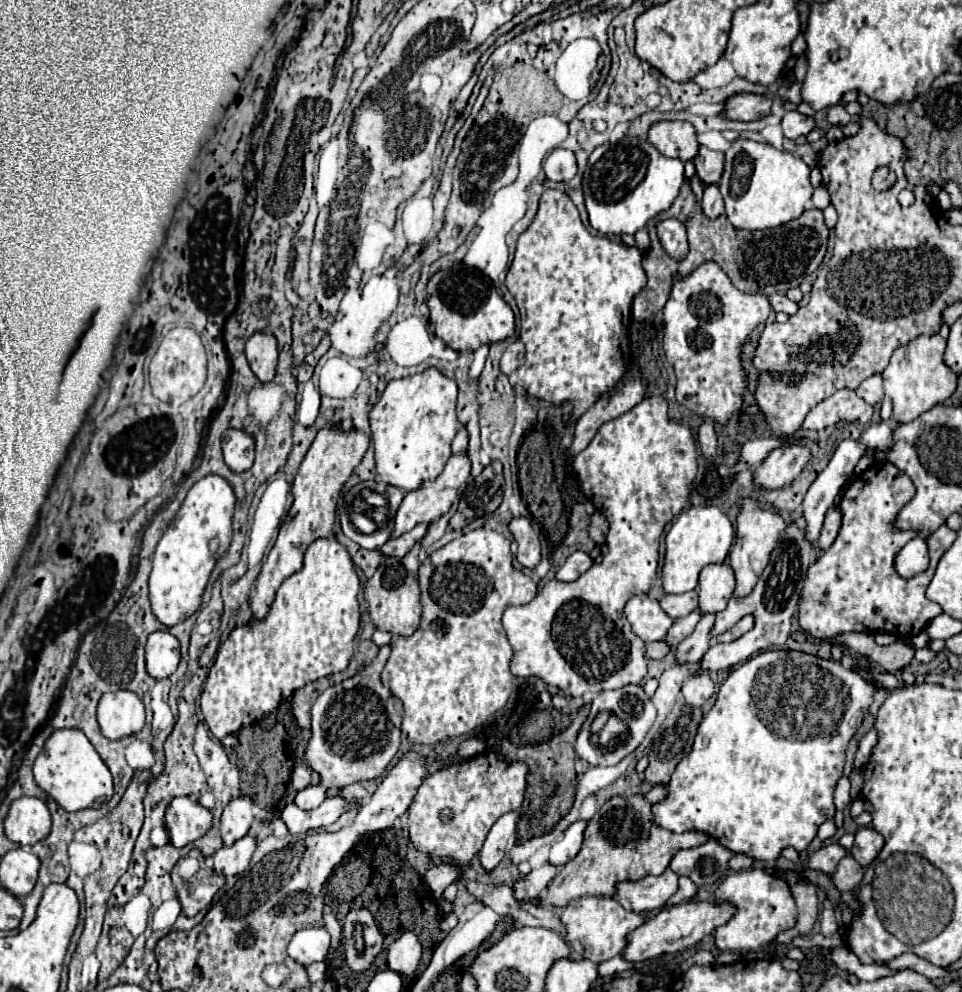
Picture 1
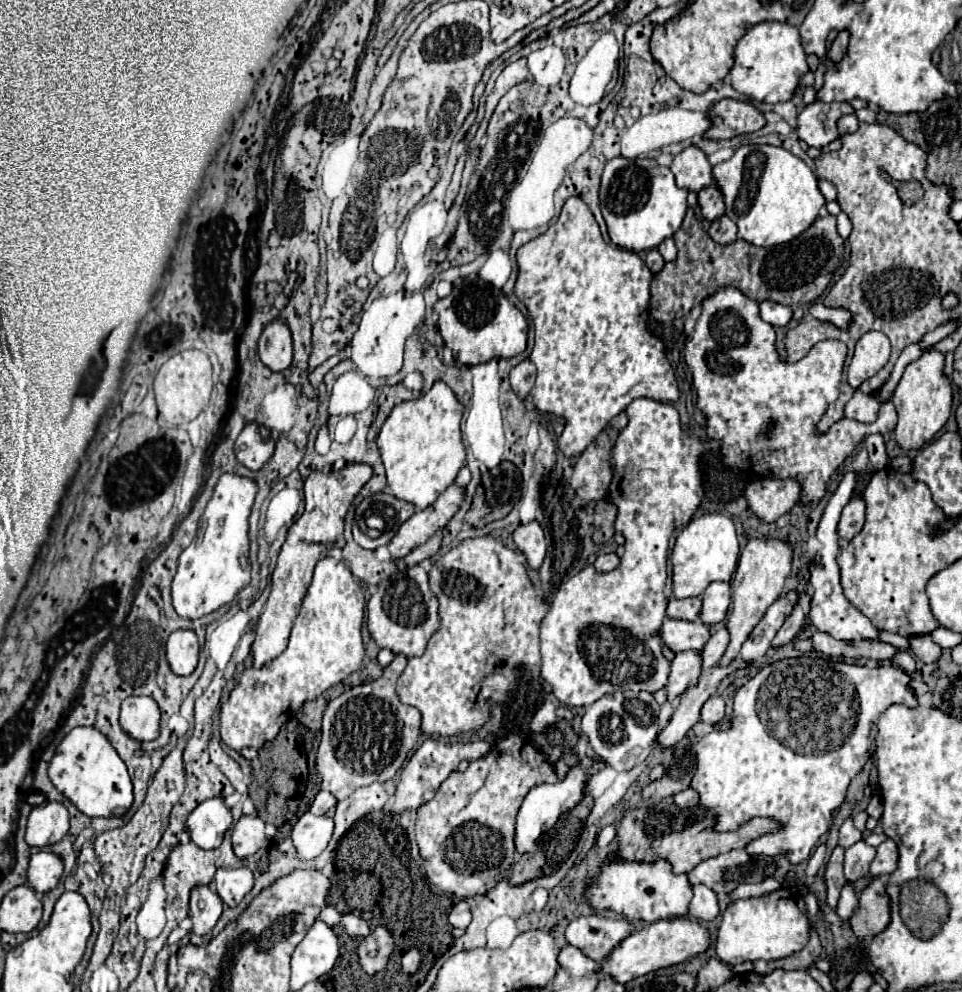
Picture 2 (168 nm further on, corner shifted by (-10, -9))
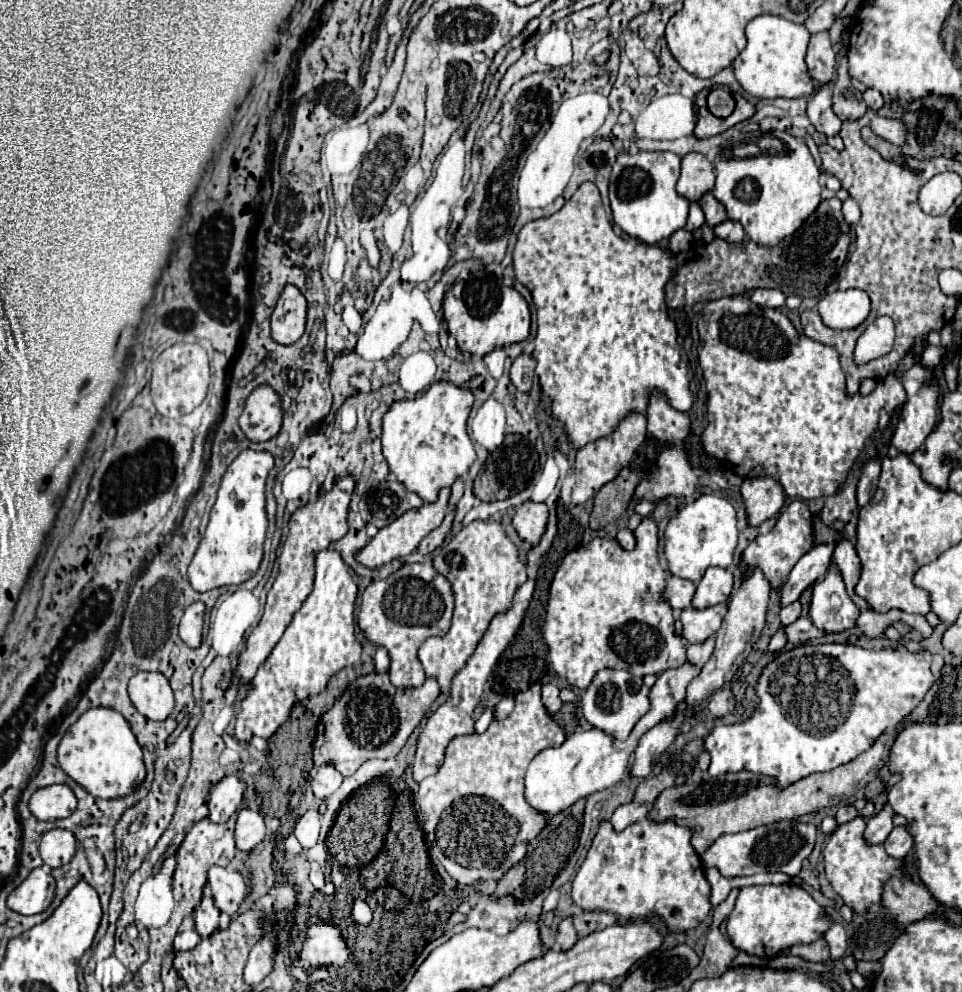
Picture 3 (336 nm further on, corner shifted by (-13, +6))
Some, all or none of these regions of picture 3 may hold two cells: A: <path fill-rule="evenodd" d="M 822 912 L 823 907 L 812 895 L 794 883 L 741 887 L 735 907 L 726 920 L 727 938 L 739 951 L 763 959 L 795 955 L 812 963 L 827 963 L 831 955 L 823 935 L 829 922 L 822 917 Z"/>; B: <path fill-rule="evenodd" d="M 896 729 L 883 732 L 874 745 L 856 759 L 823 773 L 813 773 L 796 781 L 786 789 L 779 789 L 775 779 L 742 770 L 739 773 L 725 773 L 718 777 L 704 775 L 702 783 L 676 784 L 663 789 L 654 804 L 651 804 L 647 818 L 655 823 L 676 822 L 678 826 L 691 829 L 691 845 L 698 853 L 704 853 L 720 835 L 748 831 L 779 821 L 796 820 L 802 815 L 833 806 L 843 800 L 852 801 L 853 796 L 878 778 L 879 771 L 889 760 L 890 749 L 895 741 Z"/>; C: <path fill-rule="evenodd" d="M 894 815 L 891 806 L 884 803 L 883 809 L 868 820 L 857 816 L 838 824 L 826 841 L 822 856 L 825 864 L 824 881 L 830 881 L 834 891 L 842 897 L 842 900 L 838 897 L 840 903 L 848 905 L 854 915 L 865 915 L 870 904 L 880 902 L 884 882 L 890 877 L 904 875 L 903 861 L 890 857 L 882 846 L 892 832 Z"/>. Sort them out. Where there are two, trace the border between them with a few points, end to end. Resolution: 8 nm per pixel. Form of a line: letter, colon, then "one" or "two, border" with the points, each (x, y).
A: two, border (822, 937), (819, 936), (807, 943), (792, 944), (784, 948), (777, 956)
B: one
C: two, border (865, 820), (862, 837), (869, 845), (881, 845)

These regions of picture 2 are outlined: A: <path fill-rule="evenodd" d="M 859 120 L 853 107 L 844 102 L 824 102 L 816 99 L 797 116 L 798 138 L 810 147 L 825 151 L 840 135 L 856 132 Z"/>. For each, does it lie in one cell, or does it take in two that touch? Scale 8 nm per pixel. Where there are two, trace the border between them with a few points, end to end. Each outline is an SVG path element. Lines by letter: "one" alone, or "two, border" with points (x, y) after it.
A: two, border (853, 113), (845, 113), (836, 122), (836, 127), (840, 134)

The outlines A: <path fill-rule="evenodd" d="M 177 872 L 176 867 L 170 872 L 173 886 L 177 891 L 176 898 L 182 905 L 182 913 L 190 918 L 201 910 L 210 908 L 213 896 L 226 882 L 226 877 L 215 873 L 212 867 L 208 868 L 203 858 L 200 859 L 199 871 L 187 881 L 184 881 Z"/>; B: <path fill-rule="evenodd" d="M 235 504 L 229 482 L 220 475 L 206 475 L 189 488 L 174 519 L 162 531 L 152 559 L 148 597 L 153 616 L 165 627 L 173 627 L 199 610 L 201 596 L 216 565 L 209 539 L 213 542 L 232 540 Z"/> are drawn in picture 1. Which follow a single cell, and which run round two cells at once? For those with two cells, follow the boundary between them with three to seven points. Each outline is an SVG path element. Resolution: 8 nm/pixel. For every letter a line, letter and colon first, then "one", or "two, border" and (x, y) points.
A: one
B: one

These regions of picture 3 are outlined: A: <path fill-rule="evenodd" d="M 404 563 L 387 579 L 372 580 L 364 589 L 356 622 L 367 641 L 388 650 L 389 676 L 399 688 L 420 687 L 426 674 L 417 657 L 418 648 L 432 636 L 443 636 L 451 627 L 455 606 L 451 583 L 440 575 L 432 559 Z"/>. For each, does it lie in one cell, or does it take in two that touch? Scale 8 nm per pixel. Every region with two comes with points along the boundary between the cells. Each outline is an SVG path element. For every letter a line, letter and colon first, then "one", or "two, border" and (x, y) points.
A: one

